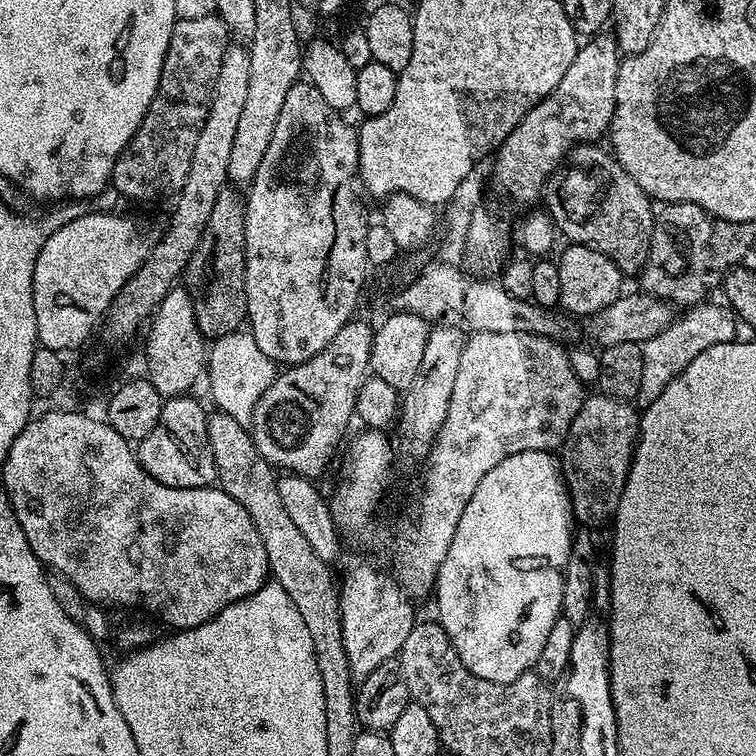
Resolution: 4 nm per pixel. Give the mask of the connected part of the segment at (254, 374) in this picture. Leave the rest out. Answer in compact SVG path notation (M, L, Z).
M237 330L230 335L217 337L209 347L206 358L206 382L208 380L210 384L210 392L216 404L214 406L230 415L239 424L246 426L251 423L254 406L277 375L275 361L262 353L252 334L246 330Z

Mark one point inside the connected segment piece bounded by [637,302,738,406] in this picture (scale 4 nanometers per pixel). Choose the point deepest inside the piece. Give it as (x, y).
(665, 356)

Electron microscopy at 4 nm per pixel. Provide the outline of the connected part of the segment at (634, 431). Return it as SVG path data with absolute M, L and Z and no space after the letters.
M595 394L596 396L589 395L584 401L584 405L578 410L578 414L574 418L574 422L570 426L568 431L568 437L564 439L562 445L562 471L564 473L564 484L568 488L568 497L572 503L572 514L577 525L583 526L589 530L596 530L599 524L604 524L615 517L618 506L620 505L620 499L622 498L622 490L626 486L626 478L628 477L628 471L632 465L632 455L636 449L636 439L640 436L640 412L637 409L632 409L633 405L626 400L616 400L613 396L606 396L603 394Z

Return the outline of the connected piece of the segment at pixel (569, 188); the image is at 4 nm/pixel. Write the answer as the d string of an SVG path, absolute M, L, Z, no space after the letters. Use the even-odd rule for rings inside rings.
M596 142L577 144L568 153L568 165L563 169L565 172L560 184L556 178L552 178L546 185L546 211L556 225L557 233L563 239L565 236L565 241L590 246L590 250L598 250L598 254L609 256L621 272L636 274L648 257L654 204L642 186L638 186L638 182L626 174L611 151L600 146Z

